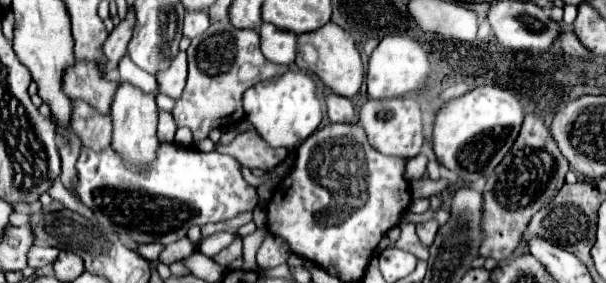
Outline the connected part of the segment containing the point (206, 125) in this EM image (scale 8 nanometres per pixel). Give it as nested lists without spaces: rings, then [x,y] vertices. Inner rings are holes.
[[[214,22],[210,28],[192,38],[188,48],[188,82],[176,100],[172,116],[176,126],[188,126],[194,140],[206,138],[212,128],[228,128],[244,118],[244,108],[240,108],[242,94],[256,82],[268,80],[272,76],[284,74],[288,66],[272,64],[264,58],[260,50],[260,36],[256,30],[238,30],[230,22]],[[246,64],[246,76],[240,76],[240,68]]]

